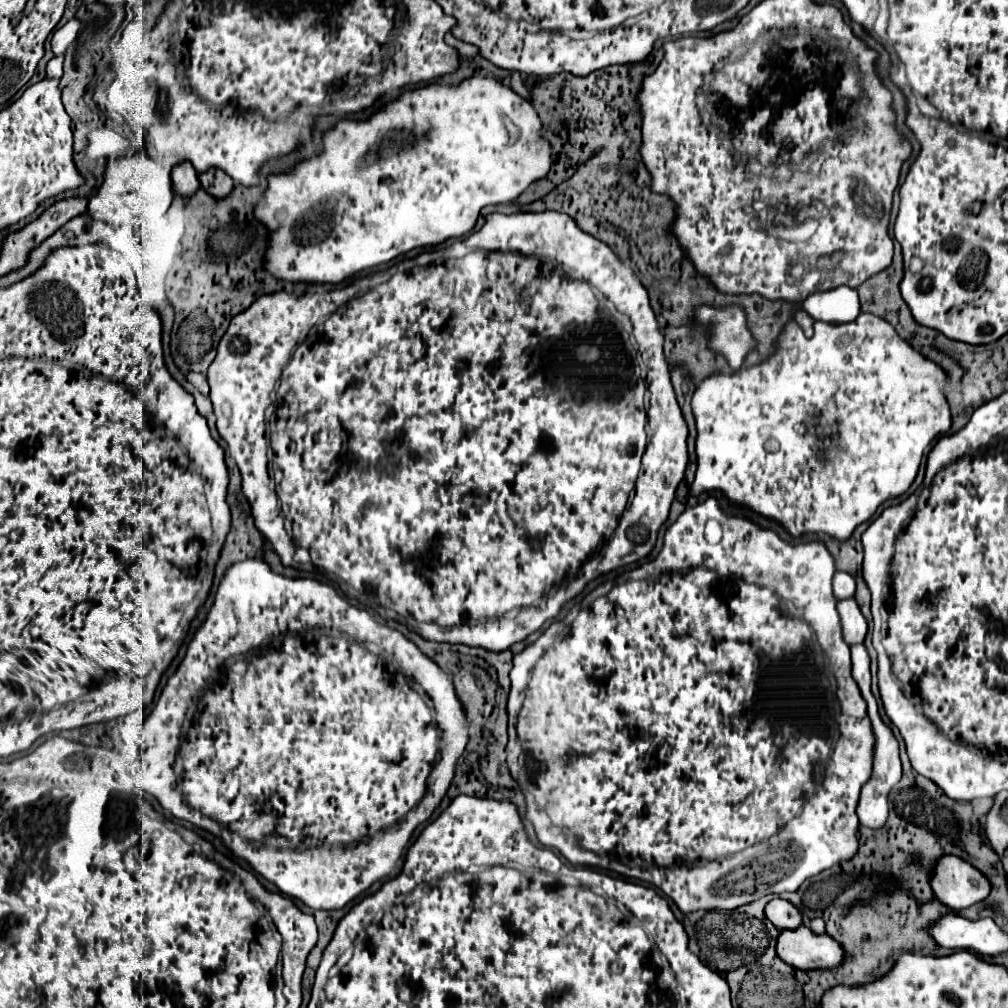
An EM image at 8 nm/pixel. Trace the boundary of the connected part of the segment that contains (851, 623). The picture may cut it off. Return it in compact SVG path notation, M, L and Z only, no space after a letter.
M853 598L849 600L841 600L837 604L837 610L839 610L839 616L841 616L841 626L843 626L843 640L849 644L849 646L855 646L855 644L861 644L865 634L867 634L867 622L857 606L857 602Z

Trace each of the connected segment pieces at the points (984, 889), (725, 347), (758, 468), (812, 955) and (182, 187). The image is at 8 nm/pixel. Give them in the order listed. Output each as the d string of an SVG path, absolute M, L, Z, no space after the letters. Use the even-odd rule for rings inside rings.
M945 854L937 860L929 880L933 896L953 910L969 908L989 894L989 880L959 856Z
M701 306L697 310L697 320L701 324L711 324L709 348L723 354L729 366L737 370L743 364L747 352L755 346L755 340L745 324L743 310L739 306L727 306L721 310Z
M861 312L857 316L857 320L853 320L853 322L839 324L839 326L827 326L827 324L815 322L813 328L815 328L813 338L805 338L801 326L795 320L789 320L783 326L781 334L777 336L775 352L765 362L759 362L751 368L737 370L733 374L721 374L721 372L711 374L697 386L693 400L691 400L691 408L693 408L693 414L697 420L697 472L695 472L693 484L689 486L689 494L699 496L701 492L719 490L731 504L745 506L763 518L779 522L791 536L801 536L807 532L815 532L815 534L823 532L823 534L829 534L831 538L847 540L853 534L853 530L859 524L867 522L885 500L897 498L909 490L909 486L913 484L913 480L917 476L925 448L937 436L943 436L949 432L951 414L949 414L949 404L943 396L943 390L947 384L947 374L941 366L937 366L935 362L927 360L921 352L911 348L911 344L905 342L901 336L897 336L895 328L889 322L881 320L879 316ZM815 412L821 412L821 418L819 418L821 426L825 426L825 424L833 426L835 420L839 420L841 426L831 428L831 430L813 426ZM831 432L835 434L835 440L827 438L827 436L831 436Z
M807 926L781 930L775 946L777 956L793 968L833 968L843 962L843 948L827 934L815 934Z
M187 160L173 166L171 184L173 184L173 190L183 198L189 198L201 186L199 180L197 180L197 172L195 172L193 164L187 162Z

